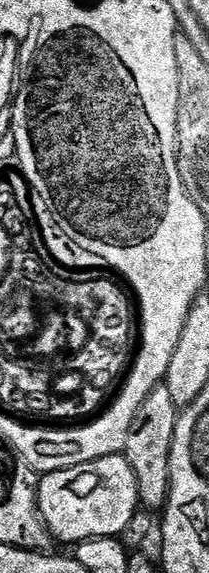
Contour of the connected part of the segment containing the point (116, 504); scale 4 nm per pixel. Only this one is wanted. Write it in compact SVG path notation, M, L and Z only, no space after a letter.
M123 453L55 470L41 479L38 482L40 516L57 543L79 544L91 538L120 536L131 517L141 509L138 480Z

